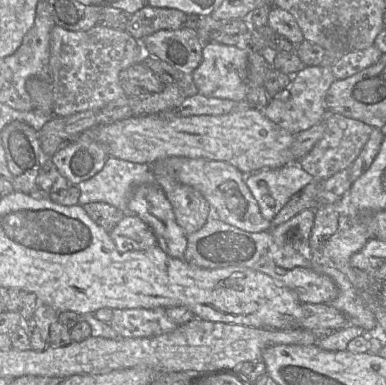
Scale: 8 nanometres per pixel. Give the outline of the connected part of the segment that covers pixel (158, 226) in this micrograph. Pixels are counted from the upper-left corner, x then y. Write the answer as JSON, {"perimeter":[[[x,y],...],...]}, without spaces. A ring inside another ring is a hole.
{"perimeter":[[[156,183],[135,188],[128,201],[128,212],[141,218],[154,232],[158,246],[170,257],[184,259],[187,235],[176,222],[163,189]]]}

